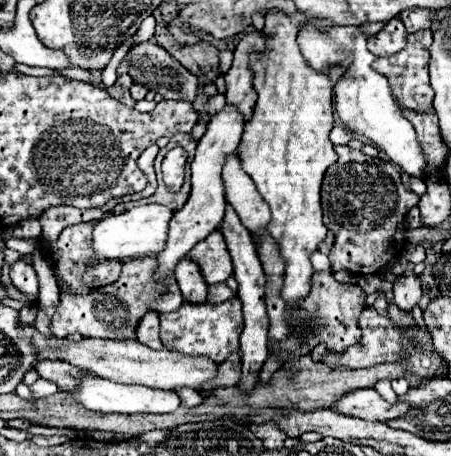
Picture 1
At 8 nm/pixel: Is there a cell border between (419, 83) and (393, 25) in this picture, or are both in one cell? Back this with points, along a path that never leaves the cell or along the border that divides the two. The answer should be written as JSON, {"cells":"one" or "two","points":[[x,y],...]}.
{"cells":"two","points":[[376,58],[389,57],[393,56],[393,54],[402,52],[405,49],[405,46],[407,45],[408,34]]}

